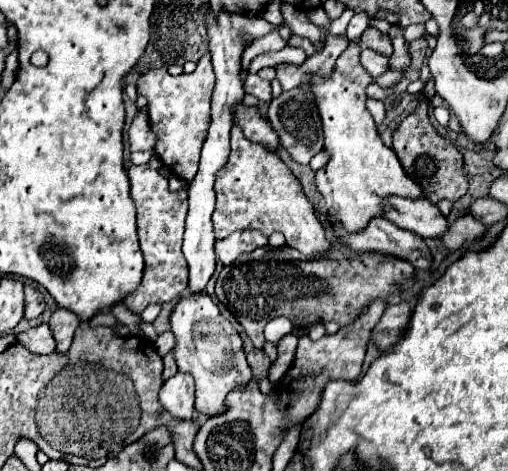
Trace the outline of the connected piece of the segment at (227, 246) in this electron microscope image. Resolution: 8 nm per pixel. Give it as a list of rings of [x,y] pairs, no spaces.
[[[246,230],[246,232],[232,232],[228,238],[216,242],[216,256],[222,264],[232,264],[240,254],[262,248],[268,244],[268,236],[264,236],[258,230]]]

